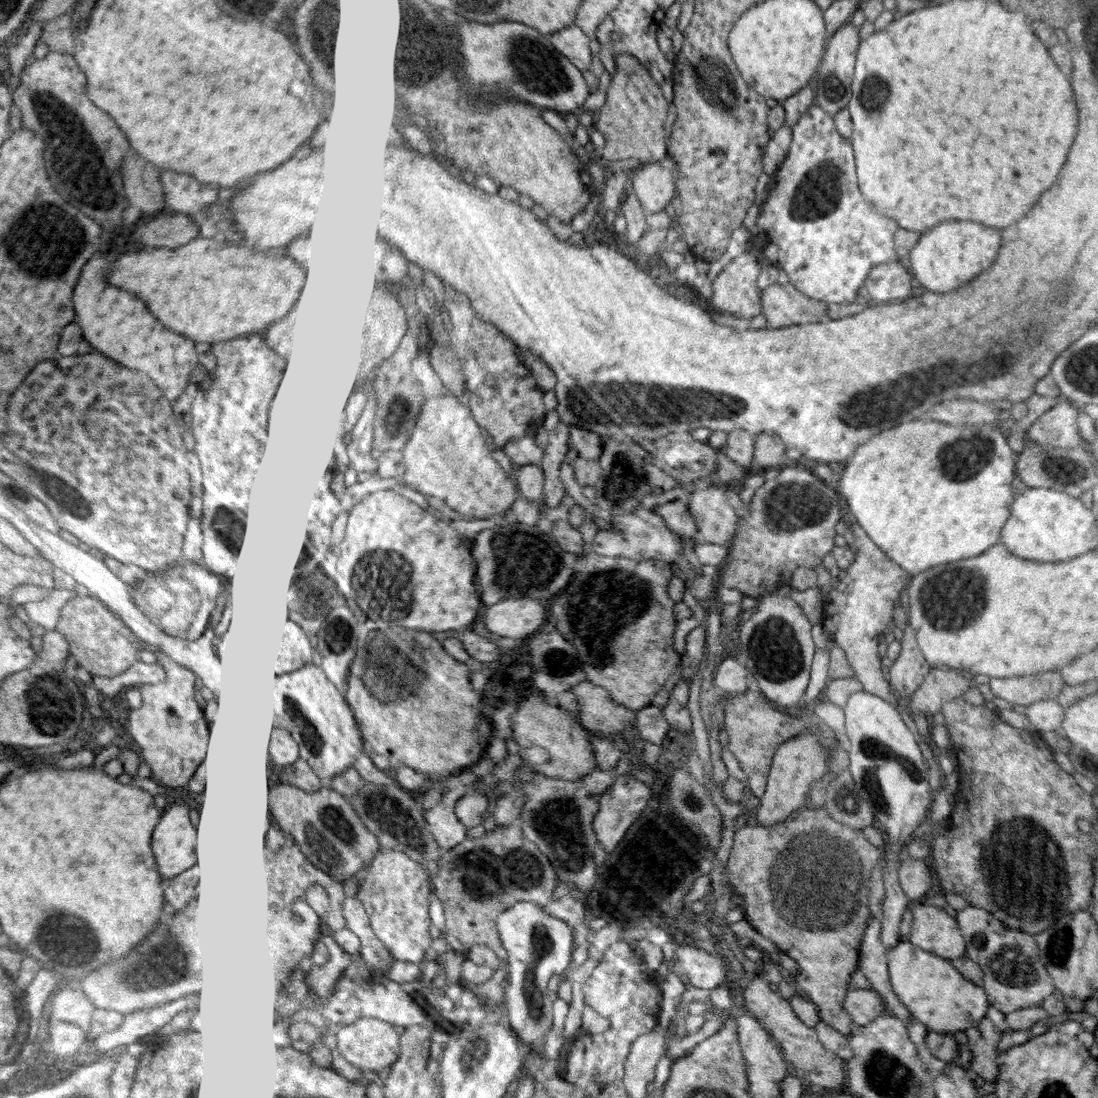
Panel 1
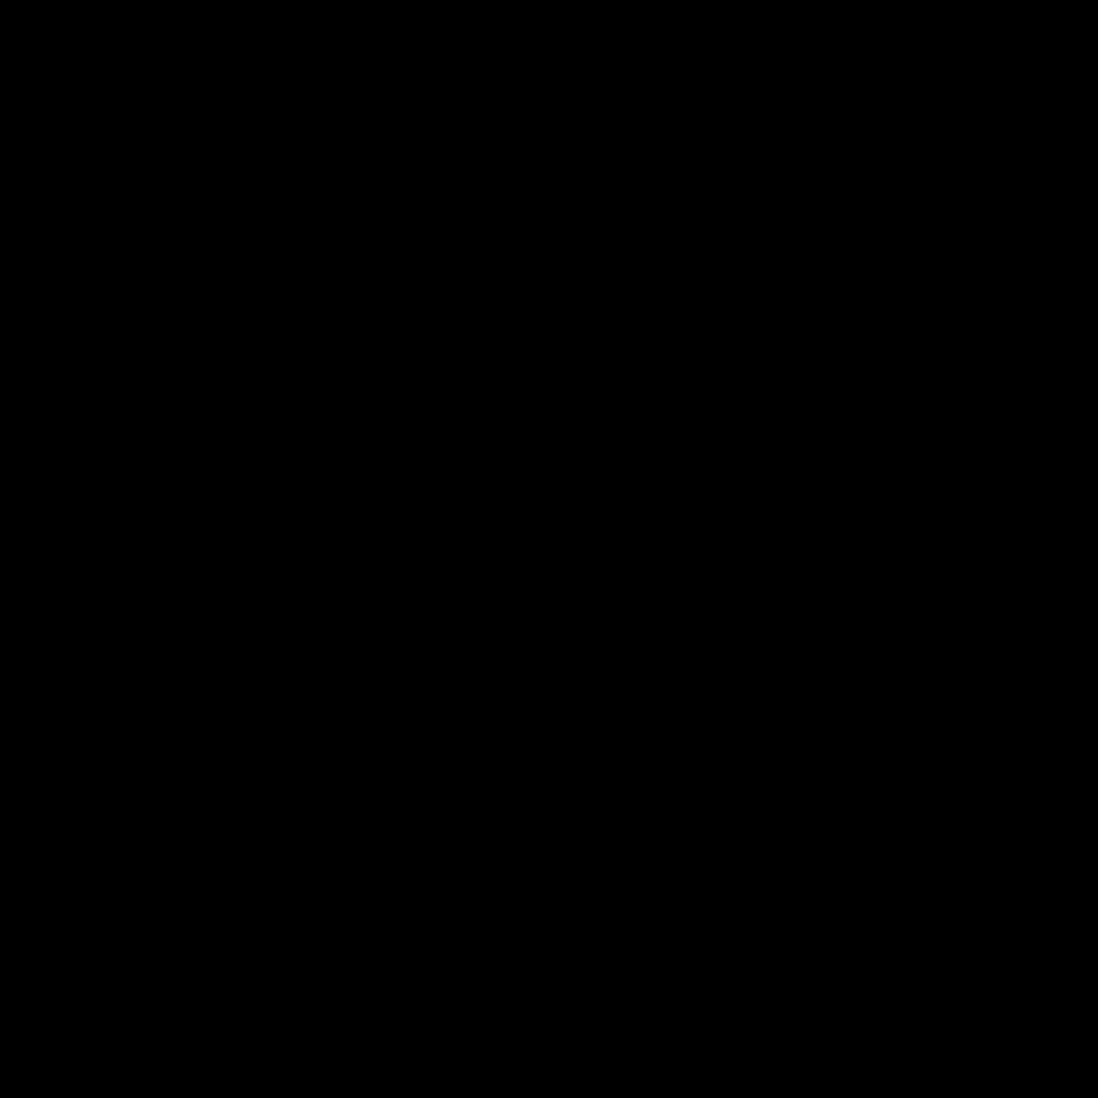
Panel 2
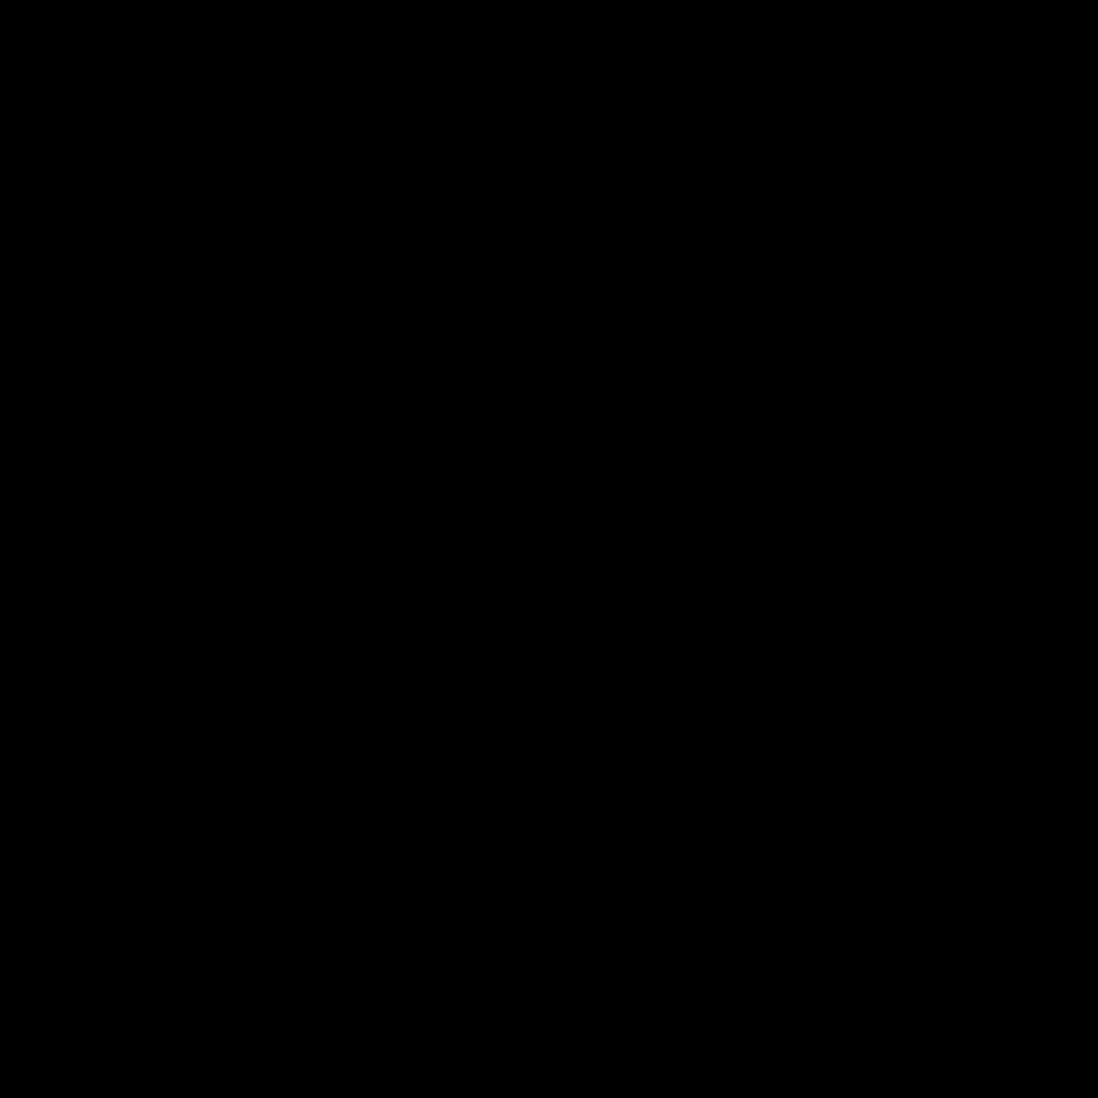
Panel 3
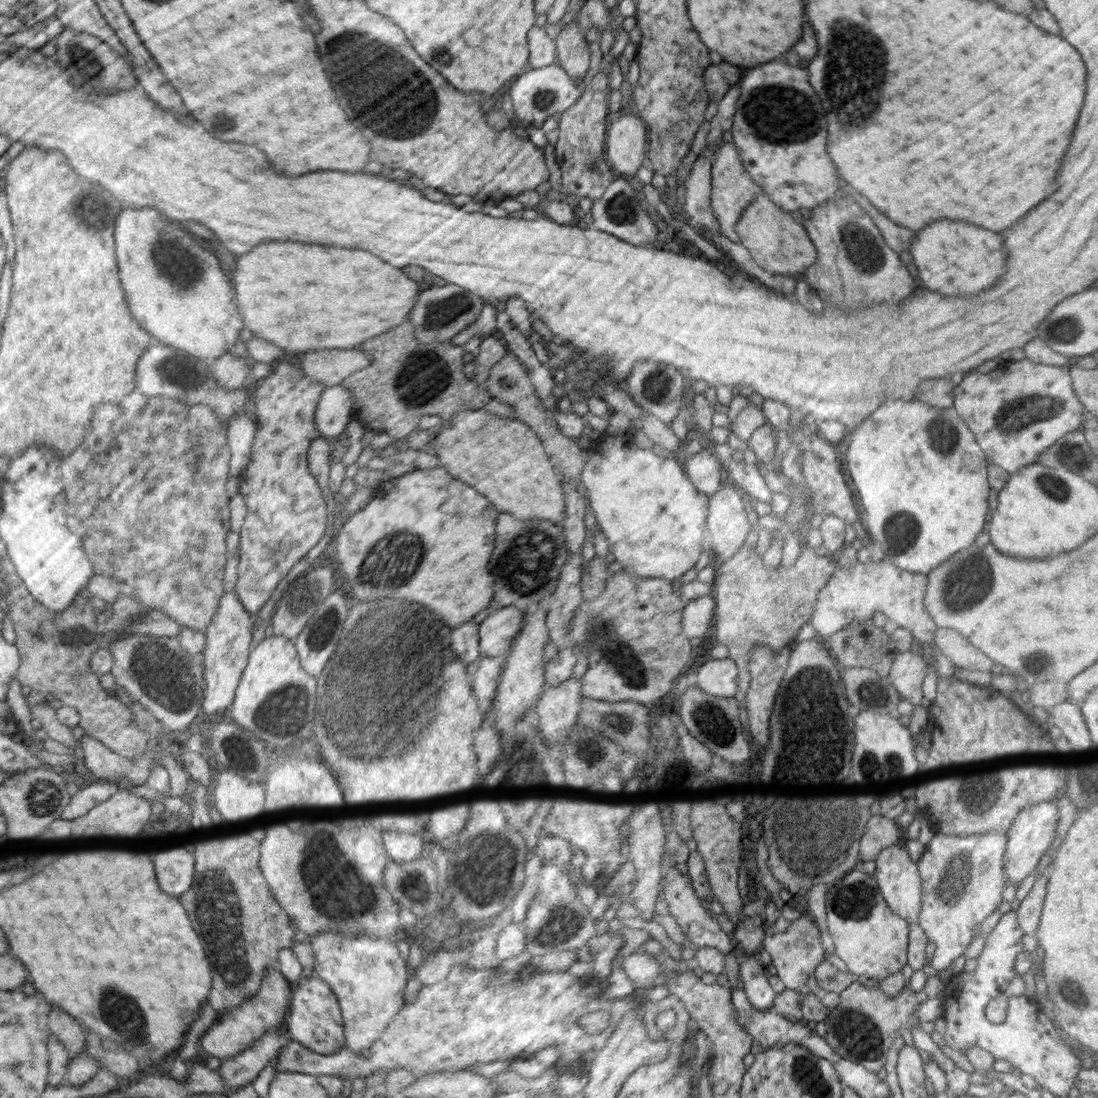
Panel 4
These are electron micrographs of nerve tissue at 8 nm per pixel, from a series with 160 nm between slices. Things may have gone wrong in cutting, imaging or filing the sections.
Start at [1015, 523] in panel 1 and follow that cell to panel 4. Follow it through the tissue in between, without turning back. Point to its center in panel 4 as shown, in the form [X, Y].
[1041, 512]

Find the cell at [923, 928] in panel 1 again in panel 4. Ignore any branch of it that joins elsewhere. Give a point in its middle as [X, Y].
[899, 881]

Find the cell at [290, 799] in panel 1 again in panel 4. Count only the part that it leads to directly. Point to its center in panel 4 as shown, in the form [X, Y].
[325, 878]

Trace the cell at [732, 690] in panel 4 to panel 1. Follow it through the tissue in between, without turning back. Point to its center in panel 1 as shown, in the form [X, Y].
[731, 677]

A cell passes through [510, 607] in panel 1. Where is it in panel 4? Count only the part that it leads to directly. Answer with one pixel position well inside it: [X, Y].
[501, 628]

